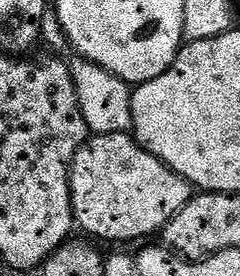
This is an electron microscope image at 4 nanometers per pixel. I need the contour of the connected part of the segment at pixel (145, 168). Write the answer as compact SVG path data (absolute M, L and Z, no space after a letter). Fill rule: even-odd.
M103 133L91 136L80 147L70 168L70 195L74 224L79 230L83 229L102 241L138 241L141 237L150 237L154 232L157 234L164 230L189 204L192 187L142 148L130 133Z

